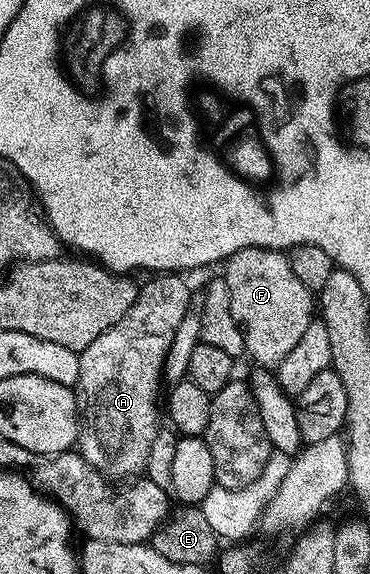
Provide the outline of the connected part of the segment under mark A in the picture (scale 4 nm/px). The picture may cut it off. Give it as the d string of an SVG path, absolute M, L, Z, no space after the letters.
M157 274L140 285L137 300L115 326L91 342L79 353L79 378L75 385L77 398L77 444L81 457L97 472L110 481L137 478L145 471L147 454L159 427L157 421L157 391L163 387L164 360L168 348L187 311L190 285L185 285L181 274Z

